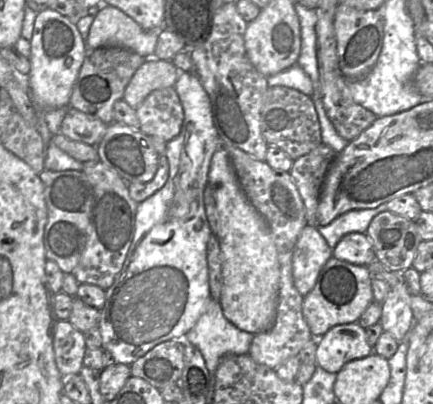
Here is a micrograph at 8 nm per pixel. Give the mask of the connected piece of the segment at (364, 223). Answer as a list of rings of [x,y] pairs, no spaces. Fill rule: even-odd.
[[[387,203],[371,209],[350,210],[339,215],[326,226],[319,225],[317,229],[329,247],[334,249],[344,235],[352,232],[365,233],[373,217],[386,210]]]

